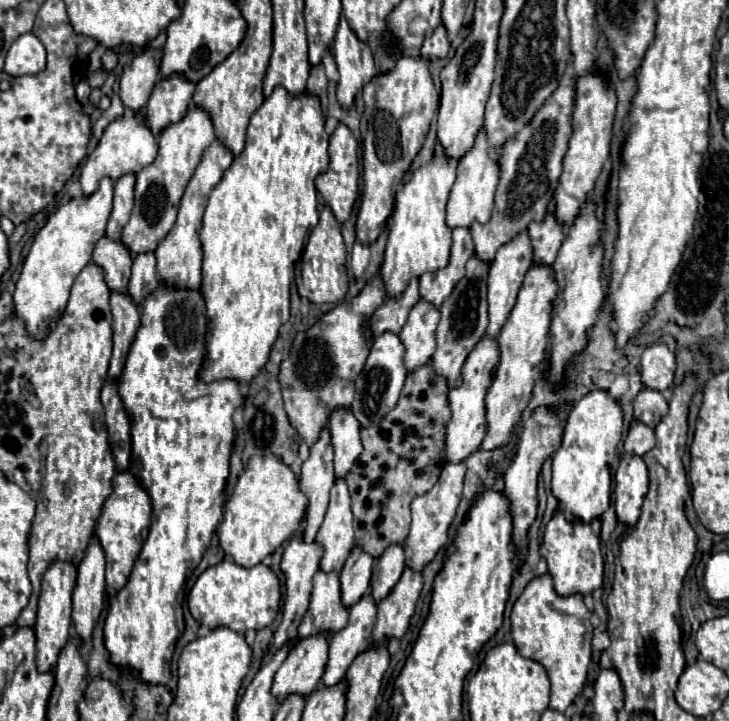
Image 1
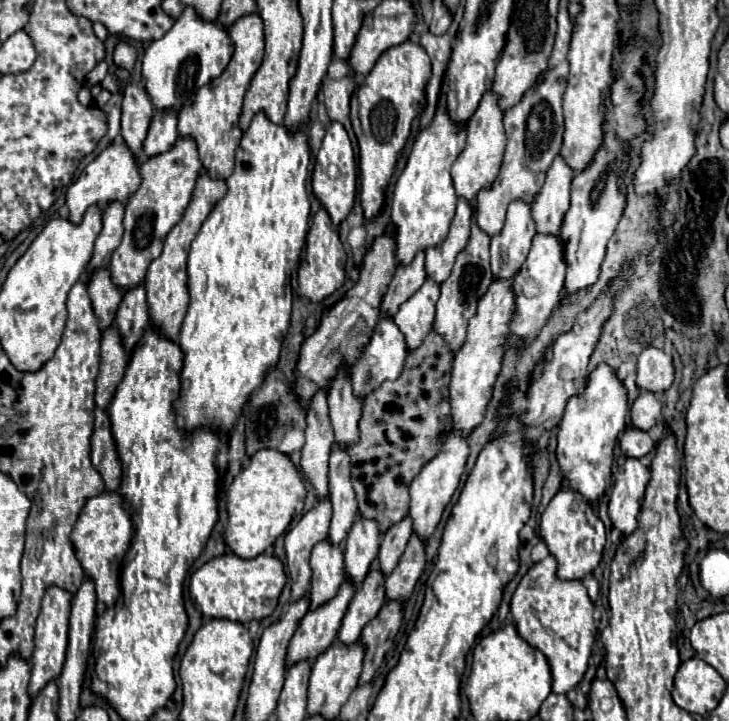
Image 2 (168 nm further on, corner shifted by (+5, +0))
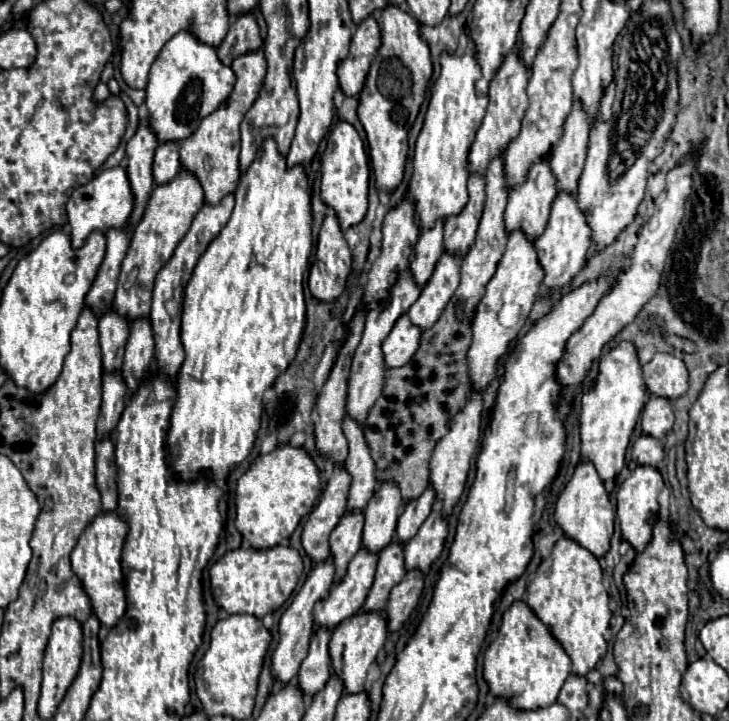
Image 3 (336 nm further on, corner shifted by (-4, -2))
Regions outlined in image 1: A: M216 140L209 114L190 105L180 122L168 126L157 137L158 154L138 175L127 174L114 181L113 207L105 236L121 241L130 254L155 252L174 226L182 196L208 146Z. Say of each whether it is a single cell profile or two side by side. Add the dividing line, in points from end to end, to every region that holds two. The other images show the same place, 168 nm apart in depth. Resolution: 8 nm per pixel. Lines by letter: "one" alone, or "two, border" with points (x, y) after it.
A: two, border (135, 175), (133, 206), (129, 219), (121, 231), (120, 240)

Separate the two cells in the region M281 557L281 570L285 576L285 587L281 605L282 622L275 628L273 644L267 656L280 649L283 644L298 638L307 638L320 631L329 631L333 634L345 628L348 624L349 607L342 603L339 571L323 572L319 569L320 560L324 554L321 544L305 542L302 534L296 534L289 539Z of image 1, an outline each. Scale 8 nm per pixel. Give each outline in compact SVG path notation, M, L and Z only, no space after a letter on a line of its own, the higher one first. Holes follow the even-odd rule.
M296 534L293 535L289 541L289 544L285 547L284 554L281 557L280 564L283 575L286 578L283 601L280 609L282 612L282 622L280 622L280 625L275 628L273 644L267 652L267 656L274 653L275 649L280 649L283 644L286 644L288 641L291 641L292 644L297 642L297 639L299 638L298 626L309 606L313 587L312 577L315 572L318 572L320 560L324 554L323 547L316 542L316 539L314 539L314 542L309 543L303 540L302 534Z
M319 569L312 582L309 606L298 626L299 638L320 631L333 634L348 624L349 607L342 603L339 571L323 572Z

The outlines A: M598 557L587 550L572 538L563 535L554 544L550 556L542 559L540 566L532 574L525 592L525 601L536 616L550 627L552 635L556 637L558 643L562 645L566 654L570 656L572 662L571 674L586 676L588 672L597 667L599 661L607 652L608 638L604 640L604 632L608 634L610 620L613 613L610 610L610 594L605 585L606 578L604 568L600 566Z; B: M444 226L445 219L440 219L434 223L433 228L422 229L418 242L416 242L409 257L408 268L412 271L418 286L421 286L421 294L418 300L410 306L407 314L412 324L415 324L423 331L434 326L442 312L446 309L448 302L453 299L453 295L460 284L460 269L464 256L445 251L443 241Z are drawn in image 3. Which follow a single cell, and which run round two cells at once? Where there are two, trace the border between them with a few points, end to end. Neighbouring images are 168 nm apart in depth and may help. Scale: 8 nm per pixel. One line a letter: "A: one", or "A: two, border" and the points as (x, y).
A: one
B: two, border (444, 250), (435, 262), (433, 271), (422, 287)

